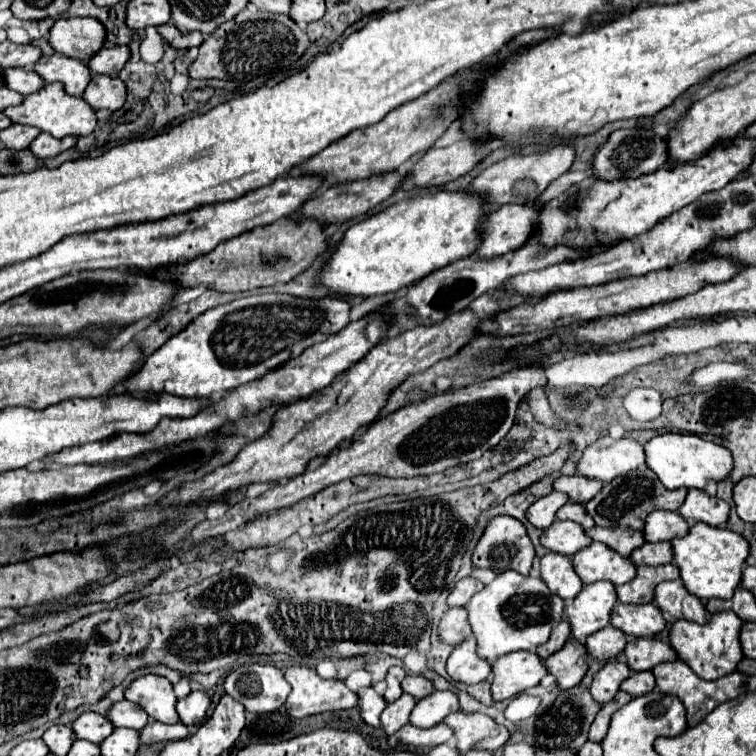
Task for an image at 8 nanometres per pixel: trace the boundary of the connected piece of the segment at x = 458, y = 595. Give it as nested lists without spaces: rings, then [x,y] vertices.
[[[467,576],[455,584],[455,588],[451,590],[451,594],[447,598],[447,604],[449,606],[467,606],[471,596],[477,594],[479,590],[483,590],[483,586],[485,586],[483,582],[475,580],[473,576]]]

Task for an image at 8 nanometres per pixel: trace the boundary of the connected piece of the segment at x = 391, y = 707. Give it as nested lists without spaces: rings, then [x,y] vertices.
[[[403,694],[399,700],[387,704],[387,708],[381,714],[383,730],[391,736],[401,726],[405,726],[409,722],[409,714],[415,708],[415,704],[417,704],[417,698],[411,698],[411,694]]]

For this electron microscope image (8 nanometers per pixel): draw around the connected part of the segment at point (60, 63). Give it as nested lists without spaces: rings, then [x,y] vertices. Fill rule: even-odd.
[[[57,52],[51,56],[43,56],[35,64],[35,72],[45,82],[61,82],[71,96],[81,96],[87,88],[87,82],[91,80],[91,70],[83,60],[67,58]]]

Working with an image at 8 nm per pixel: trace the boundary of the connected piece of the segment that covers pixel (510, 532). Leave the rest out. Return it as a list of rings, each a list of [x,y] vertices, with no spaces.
[[[497,516],[489,522],[489,526],[485,528],[485,532],[473,552],[473,564],[477,568],[491,568],[491,570],[499,570],[499,572],[517,570],[525,576],[529,574],[533,560],[535,560],[535,548],[527,534],[527,528],[519,520],[507,518],[507,516]]]

